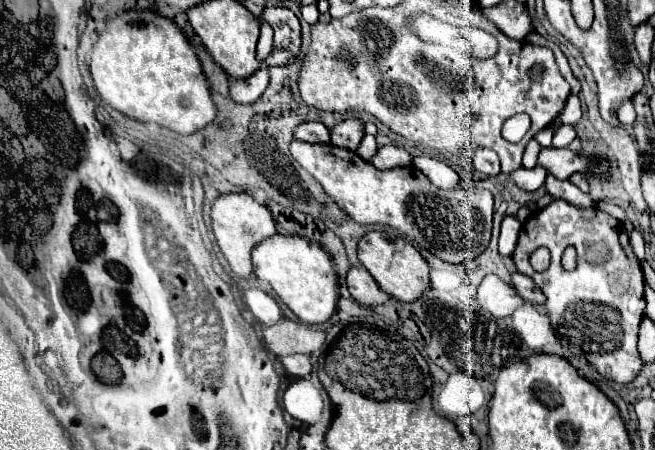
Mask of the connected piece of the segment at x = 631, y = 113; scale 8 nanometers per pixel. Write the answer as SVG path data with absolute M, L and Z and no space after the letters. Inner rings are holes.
M626 101L626 103L624 103L624 107L620 107L620 111L618 111L618 121L620 121L626 129L632 129L634 119L636 119L636 111L634 111L632 103L630 103L630 101Z

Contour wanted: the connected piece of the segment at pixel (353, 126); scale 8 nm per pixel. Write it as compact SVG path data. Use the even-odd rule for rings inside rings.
M346 119L330 131L330 143L336 147L344 147L348 151L356 151L362 137L364 137L364 127L356 119Z

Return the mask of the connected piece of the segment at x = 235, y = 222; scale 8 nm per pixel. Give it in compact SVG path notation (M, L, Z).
M226 193L214 201L210 217L212 217L212 231L216 237L218 249L228 261L230 269L238 277L250 277L252 275L252 261L250 261L252 247L276 233L276 223L270 211L258 201L254 201L248 193Z

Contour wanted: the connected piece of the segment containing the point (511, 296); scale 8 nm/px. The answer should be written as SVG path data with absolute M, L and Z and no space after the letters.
M486 275L478 287L478 305L494 317L510 317L524 301L516 295L512 285L496 275Z

